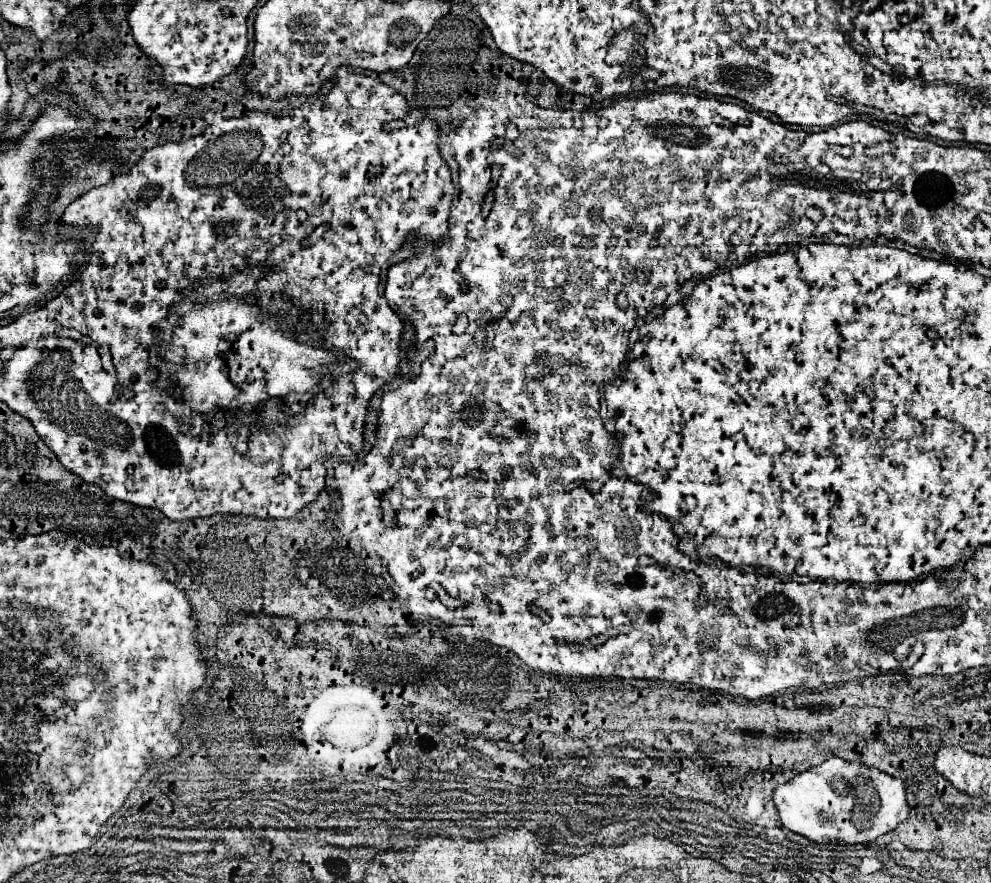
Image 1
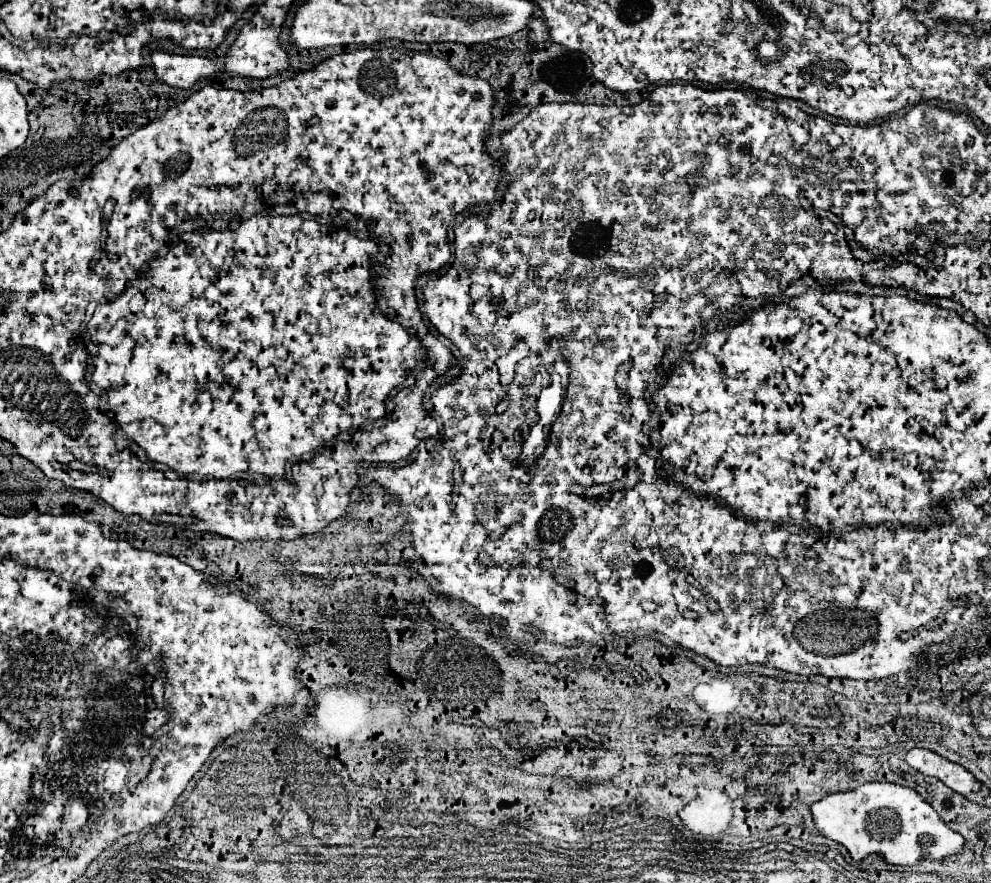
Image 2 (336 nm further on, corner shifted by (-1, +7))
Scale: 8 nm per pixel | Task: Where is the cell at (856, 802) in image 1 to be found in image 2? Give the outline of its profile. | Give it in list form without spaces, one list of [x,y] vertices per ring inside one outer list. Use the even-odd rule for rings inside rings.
[[[864,783],[852,791],[830,793],[812,803],[810,813],[816,829],[844,845],[852,859],[880,853],[888,863],[914,865],[922,859],[944,859],[964,845],[962,835],[952,831],[920,793],[894,783]]]

